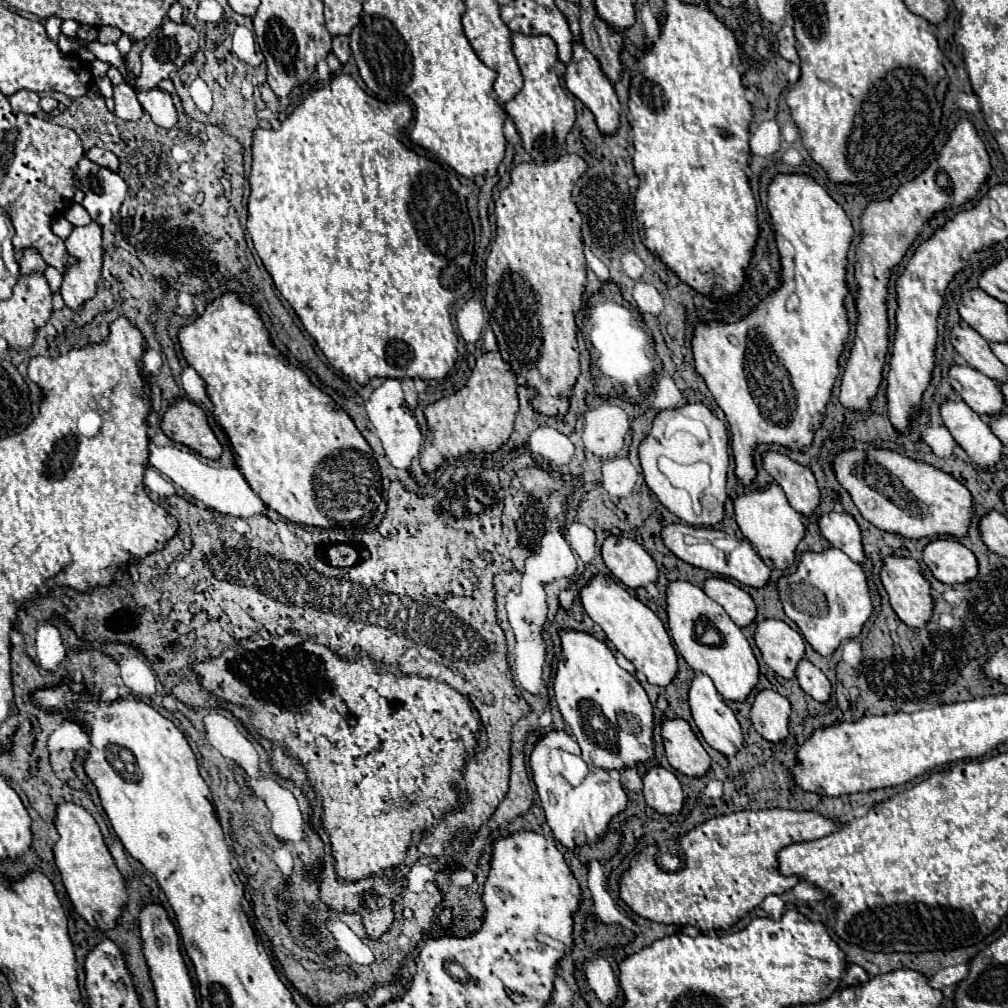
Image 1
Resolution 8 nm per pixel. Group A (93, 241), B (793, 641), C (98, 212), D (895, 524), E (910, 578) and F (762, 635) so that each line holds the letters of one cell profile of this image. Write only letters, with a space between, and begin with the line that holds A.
A
B F
C
D
E

